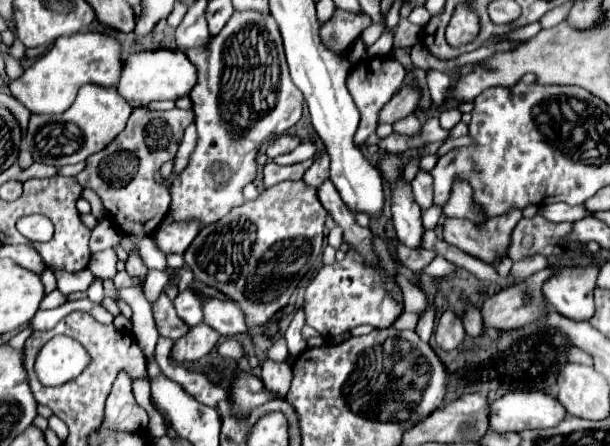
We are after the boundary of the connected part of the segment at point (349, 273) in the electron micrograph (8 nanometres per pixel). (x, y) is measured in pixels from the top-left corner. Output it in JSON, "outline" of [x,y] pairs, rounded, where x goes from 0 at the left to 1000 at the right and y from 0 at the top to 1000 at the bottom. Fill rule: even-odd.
{"outline":[[[570,558],[561,585],[531,594],[521,617],[502,643],[502,724],[515,733],[528,756],[561,751],[587,729],[610,733],[643,733],[659,706],[662,679],[639,666],[623,612],[600,594],[597,576],[584,558]]]}

